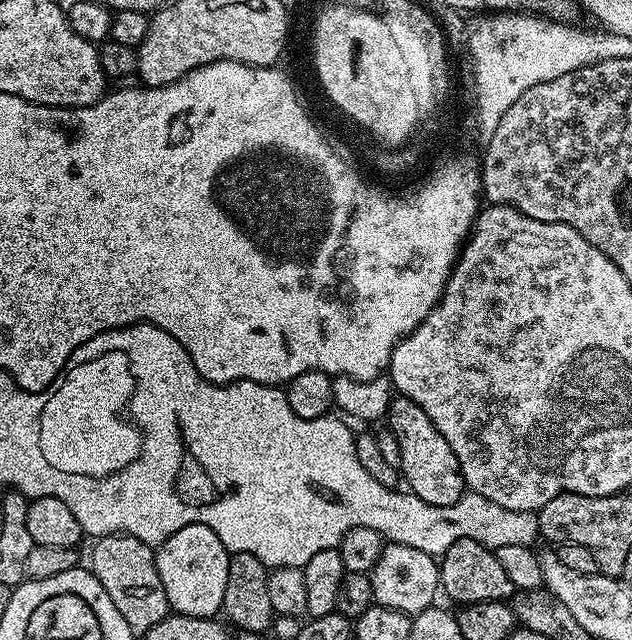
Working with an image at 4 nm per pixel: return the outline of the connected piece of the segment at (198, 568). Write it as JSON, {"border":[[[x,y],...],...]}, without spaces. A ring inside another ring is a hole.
{"border":[[[181,527],[181,531],[169,535],[169,539],[155,549],[155,562],[157,575],[161,575],[161,587],[165,587],[167,604],[175,613],[186,617],[215,617],[222,610],[231,554],[209,527]]]}

